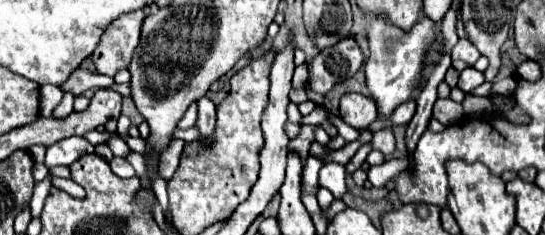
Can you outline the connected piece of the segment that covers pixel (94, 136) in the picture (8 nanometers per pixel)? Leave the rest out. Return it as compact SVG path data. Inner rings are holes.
M93 130L87 133L84 137L94 146L105 143L109 140L109 138L113 135L117 135L117 132L111 133L108 131L98 132L97 130Z

